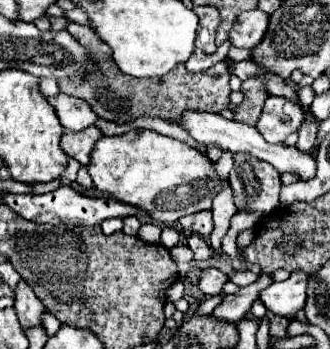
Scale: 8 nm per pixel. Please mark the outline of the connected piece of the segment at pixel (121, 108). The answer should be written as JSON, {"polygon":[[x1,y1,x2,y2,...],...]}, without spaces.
{"polygon":[[68,25,68,31,90,49,92,57,98,59,102,65,104,79,98,79,94,75,84,77,82,81,60,81,60,91,66,95,76,95,88,101,88,105,94,109,98,117,104,117,108,121,116,123,128,123,136,117,162,117,166,121,174,123,174,117,182,113,184,109,198,109,198,111,222,111,230,105,230,85,228,85,228,65,226,61,216,63,204,73,190,73,184,65,174,67,166,77,150,77,150,79,138,79,122,73,118,65,112,59,112,49,96,35,94,29,82,27,82,25]]}

